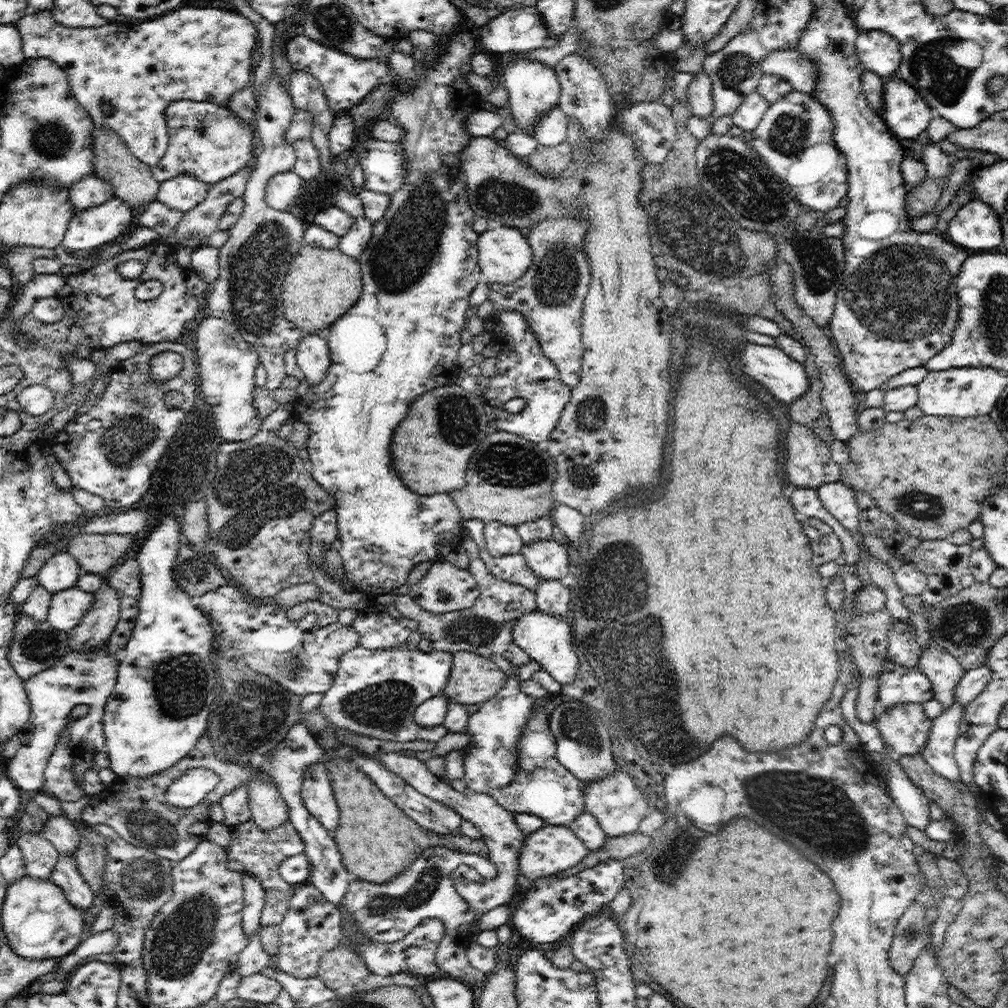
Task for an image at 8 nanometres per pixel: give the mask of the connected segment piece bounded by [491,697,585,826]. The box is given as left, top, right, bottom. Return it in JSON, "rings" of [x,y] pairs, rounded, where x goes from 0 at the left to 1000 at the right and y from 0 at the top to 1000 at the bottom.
{"rings":[[[540,691],[531,693],[529,707],[520,719],[513,741],[514,760],[511,771],[504,780],[487,786],[490,794],[506,806],[529,808],[542,817],[563,819],[580,804],[578,776],[552,752],[553,738],[545,721],[545,708],[540,705]]]}

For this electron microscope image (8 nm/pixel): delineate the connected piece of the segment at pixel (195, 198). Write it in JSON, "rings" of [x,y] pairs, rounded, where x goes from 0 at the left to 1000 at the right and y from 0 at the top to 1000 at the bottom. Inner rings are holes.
{"rings":[[[178,173],[160,182],[156,198],[184,211],[194,206],[206,192],[206,183],[189,173]]]}

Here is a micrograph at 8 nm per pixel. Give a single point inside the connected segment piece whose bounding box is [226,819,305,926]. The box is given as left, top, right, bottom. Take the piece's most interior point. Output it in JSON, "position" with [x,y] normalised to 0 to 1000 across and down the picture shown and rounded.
{"position":[258,844]}

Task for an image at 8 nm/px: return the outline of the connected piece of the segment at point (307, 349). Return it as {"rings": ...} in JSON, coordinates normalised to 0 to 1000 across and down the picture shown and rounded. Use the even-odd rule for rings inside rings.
{"rings":[[[305,330],[293,346],[293,356],[303,371],[307,383],[317,381],[323,375],[328,362],[328,353],[322,331]]]}

